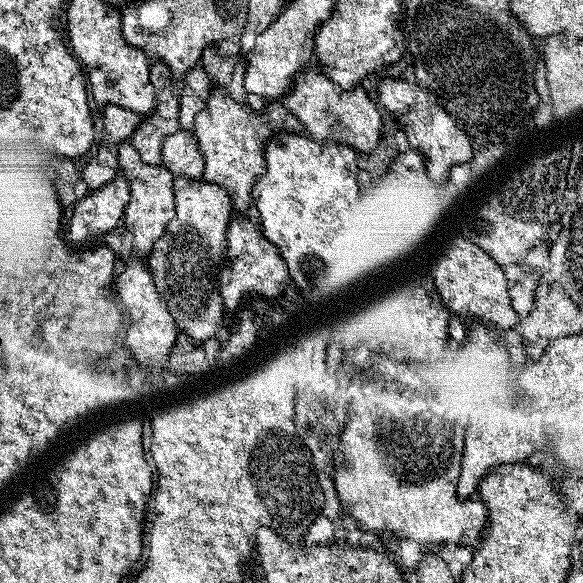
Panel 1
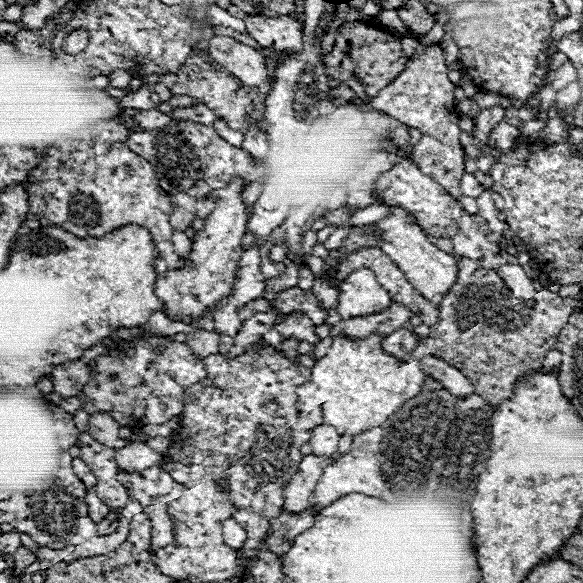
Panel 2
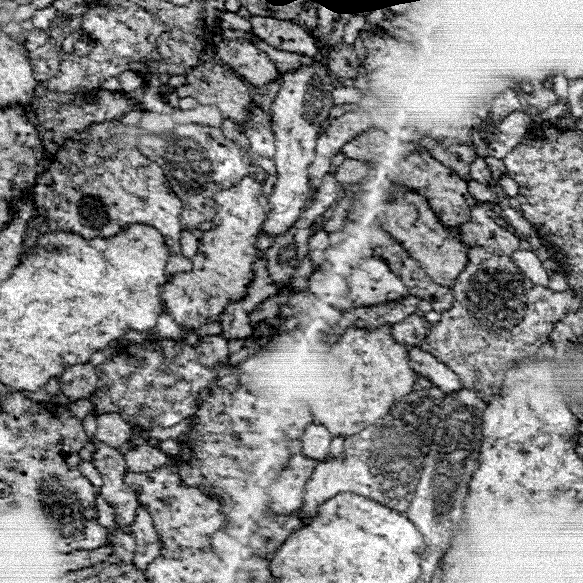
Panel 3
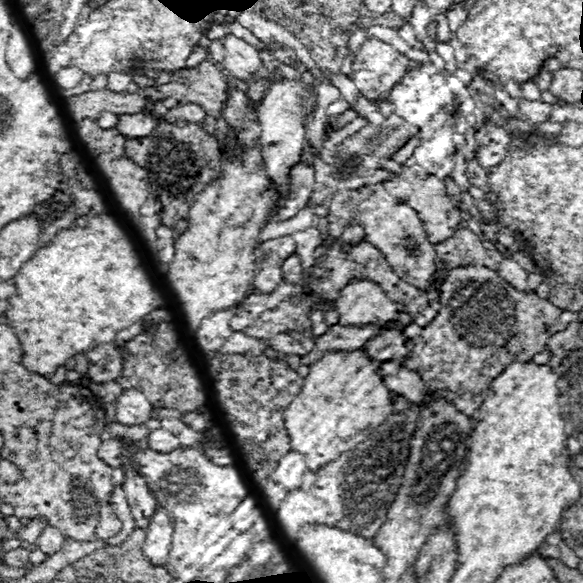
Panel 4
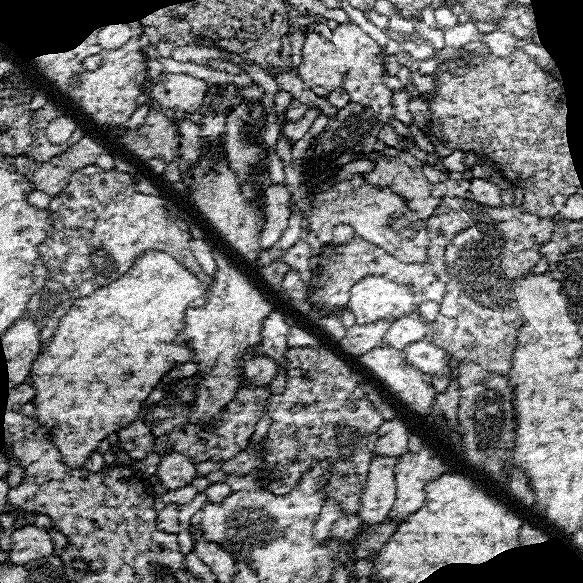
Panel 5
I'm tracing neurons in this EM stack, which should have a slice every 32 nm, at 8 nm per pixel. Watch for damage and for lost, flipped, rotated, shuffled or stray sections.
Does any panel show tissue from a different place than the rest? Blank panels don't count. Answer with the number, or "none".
1

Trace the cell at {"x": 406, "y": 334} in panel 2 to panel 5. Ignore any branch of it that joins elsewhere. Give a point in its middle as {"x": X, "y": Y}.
{"x": 412, "y": 329}

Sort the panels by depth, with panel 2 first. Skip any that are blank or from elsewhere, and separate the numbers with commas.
2, 3, 4, 5

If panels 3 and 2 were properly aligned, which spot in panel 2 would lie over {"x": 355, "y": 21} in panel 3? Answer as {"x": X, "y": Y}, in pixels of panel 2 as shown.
{"x": 346, "y": 18}

